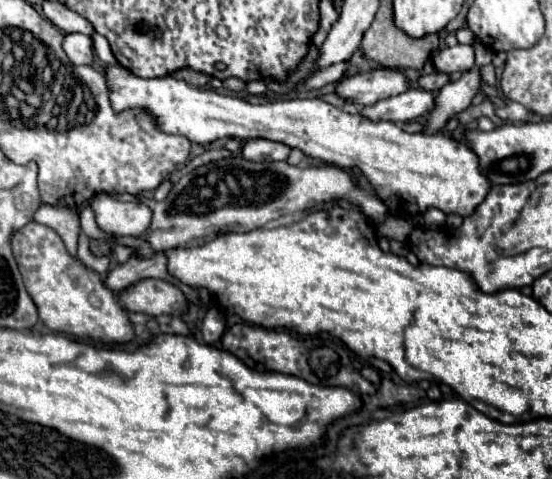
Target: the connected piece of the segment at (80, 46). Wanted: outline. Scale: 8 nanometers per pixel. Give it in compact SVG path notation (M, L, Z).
M67 33L63 35L63 51L75 65L91 65L93 63L93 45L91 37L83 33Z

